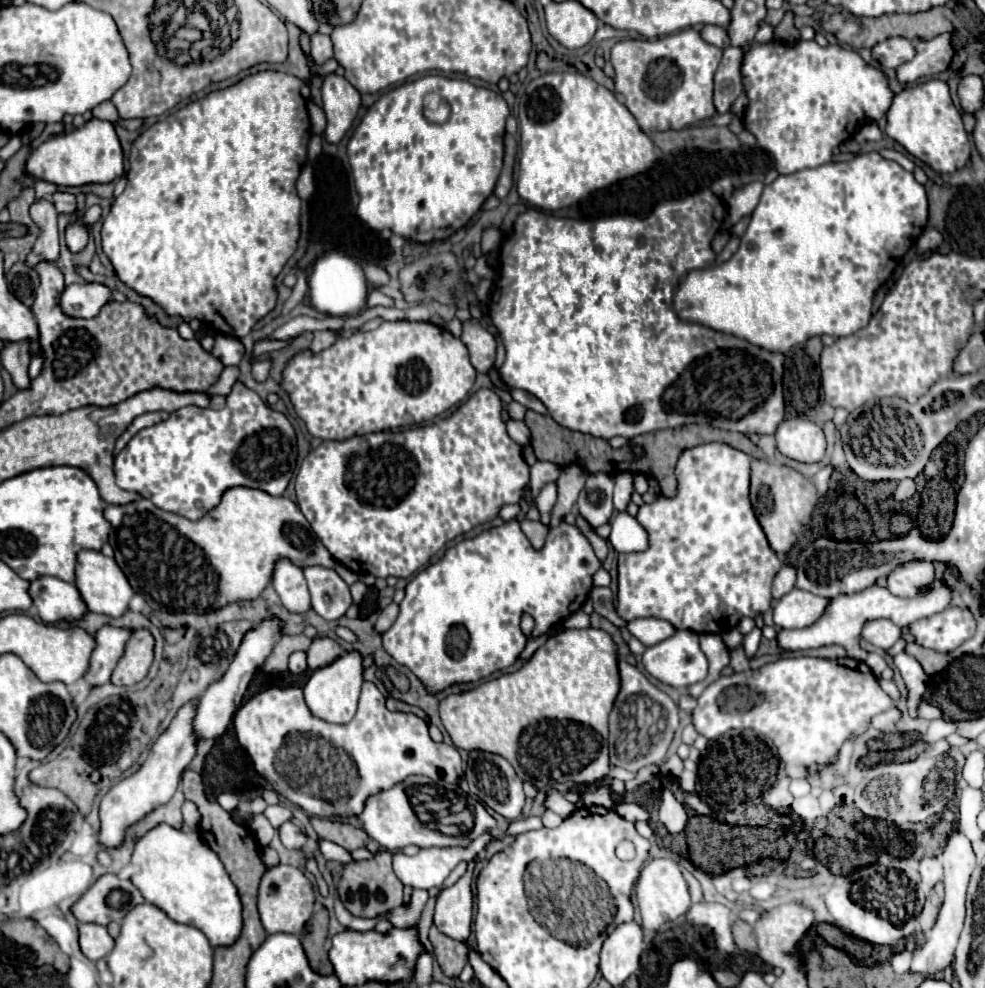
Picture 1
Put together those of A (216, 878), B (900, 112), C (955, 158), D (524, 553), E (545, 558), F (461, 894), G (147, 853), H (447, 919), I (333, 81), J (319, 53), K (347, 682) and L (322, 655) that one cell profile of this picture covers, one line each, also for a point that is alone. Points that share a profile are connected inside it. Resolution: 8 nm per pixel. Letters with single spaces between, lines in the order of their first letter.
A G
B C
D E
F H
I
J
K
L

